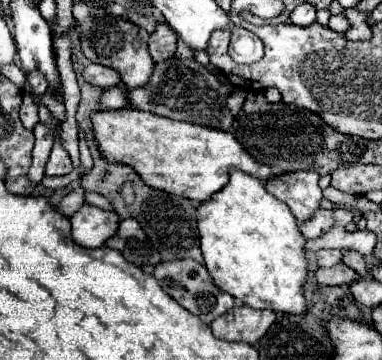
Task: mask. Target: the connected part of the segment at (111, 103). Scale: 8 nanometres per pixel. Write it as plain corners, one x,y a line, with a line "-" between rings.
107,88
103,98
101,98
101,104
109,110
117,110
117,108
129,106
129,98
125,100
125,94
123,94
121,88

